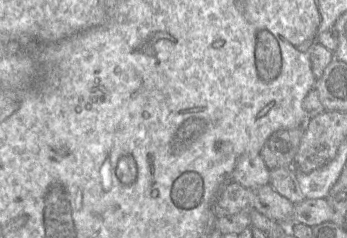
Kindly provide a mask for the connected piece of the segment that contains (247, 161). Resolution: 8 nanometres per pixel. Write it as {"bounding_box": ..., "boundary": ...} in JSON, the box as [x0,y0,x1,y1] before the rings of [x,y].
{"bounding_box":[231,155,270,189],"boundary":[[[261,155],[241,156],[235,165],[231,179],[248,189],[254,189],[270,182],[270,170]]]}

